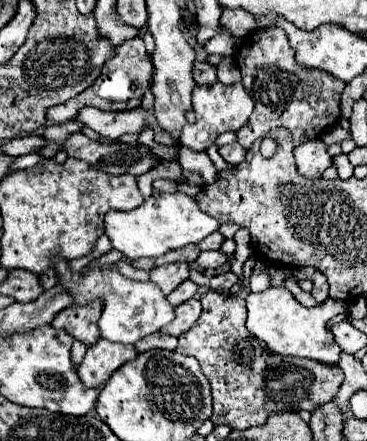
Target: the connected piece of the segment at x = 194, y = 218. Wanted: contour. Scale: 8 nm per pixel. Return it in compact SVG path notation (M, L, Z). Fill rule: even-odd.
M161 194L159 198L145 200L143 206L133 212L111 210L105 216L105 234L109 236L113 248L131 260L141 256L163 256L187 244L197 244L211 232L219 230L219 226L221 224L213 216L205 214L197 206L197 200L187 194Z

